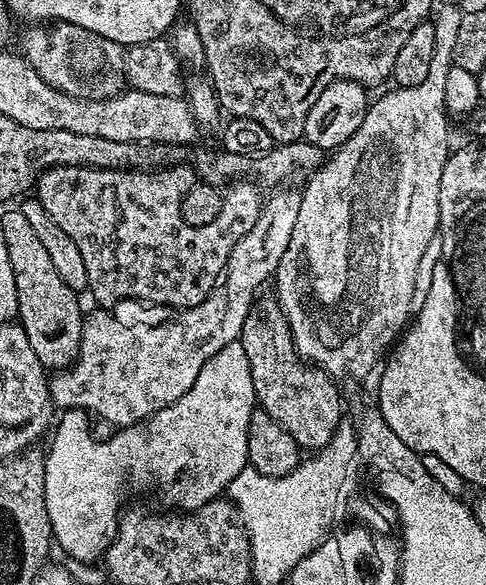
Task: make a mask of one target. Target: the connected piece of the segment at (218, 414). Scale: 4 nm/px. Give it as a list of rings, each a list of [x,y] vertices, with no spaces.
[[[237,340],[214,352],[214,356],[202,364],[202,372],[198,372],[198,380],[190,384],[190,392],[186,392],[186,396],[154,412],[147,421],[117,429],[105,442],[99,442],[92,435],[92,426],[88,423],[90,418],[85,411],[64,410],[57,422],[55,419],[52,443],[46,446],[44,460],[44,499],[55,545],[61,546],[76,564],[92,564],[95,558],[103,559],[104,551],[116,536],[120,493],[127,482],[157,486],[161,496],[172,505],[169,507],[180,512],[197,510],[221,497],[234,476],[249,466],[250,416],[257,408],[250,360],[246,360],[246,348],[242,348]]]

